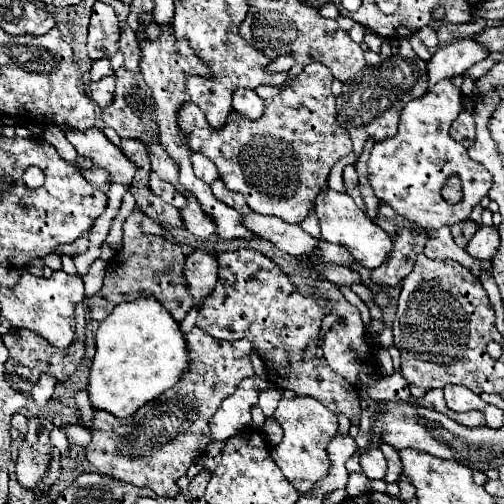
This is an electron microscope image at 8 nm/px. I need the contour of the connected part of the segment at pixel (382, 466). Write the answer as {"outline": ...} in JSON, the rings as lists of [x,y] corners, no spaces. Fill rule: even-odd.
{"outline":[[[372,449],[368,453],[362,453],[360,457],[362,463],[362,471],[368,475],[368,479],[384,479],[386,475],[386,459],[380,453],[380,449]]]}

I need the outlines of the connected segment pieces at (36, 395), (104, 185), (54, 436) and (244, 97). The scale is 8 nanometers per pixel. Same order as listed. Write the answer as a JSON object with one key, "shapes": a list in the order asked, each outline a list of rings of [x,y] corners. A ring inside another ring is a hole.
{"shapes":[[[[42,373],[40,375],[40,379],[36,381],[36,385],[34,385],[34,389],[32,389],[32,399],[36,401],[36,405],[40,405],[40,407],[44,407],[46,405],[46,401],[52,397],[52,393],[54,393],[54,385],[56,385],[56,377],[54,375],[50,375],[50,373]]],[[[93,166],[92,169],[81,170],[80,172],[93,187],[104,193],[108,193],[108,180],[110,179],[108,171]]],[[[54,429],[54,431],[50,433],[50,441],[60,449],[62,457],[66,459],[66,457],[68,457],[68,453],[70,453],[70,449],[68,449],[68,439],[64,437],[64,433],[62,433],[60,429]]],[[[238,89],[232,97],[232,105],[234,105],[234,111],[238,111],[242,117],[248,117],[248,119],[258,119],[260,113],[264,111],[264,99],[260,99],[256,95],[256,91],[250,91],[250,89]]]]}

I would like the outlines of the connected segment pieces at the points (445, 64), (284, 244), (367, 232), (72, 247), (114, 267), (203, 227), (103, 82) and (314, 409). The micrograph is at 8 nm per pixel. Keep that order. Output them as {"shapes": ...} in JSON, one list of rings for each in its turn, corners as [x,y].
{"shapes":[[[[462,39],[452,41],[432,55],[428,61],[428,87],[434,87],[442,79],[452,79],[454,75],[464,75],[474,63],[482,61],[488,55],[486,49],[480,49],[476,41]]],[[[250,211],[248,215],[242,217],[242,225],[262,235],[264,239],[272,241],[274,245],[278,245],[278,249],[294,257],[308,255],[318,245],[318,241],[310,237],[306,231],[302,231],[300,225],[290,225],[286,221],[280,221],[278,217],[260,215],[260,213]]],[[[326,187],[318,193],[314,209],[318,213],[320,227],[322,227],[320,237],[330,243],[346,247],[356,257],[356,261],[360,261],[362,267],[376,269],[388,257],[388,253],[392,249],[392,239],[388,237],[388,233],[382,227],[378,227],[374,221],[370,221],[362,209],[356,207],[354,199],[348,193],[338,193],[338,191]]],[[[87,231],[86,233],[84,233],[84,235],[79,237],[76,241],[74,241],[71,244],[61,245],[57,249],[56,254],[61,255],[64,253],[69,253],[69,251],[72,251],[73,256],[86,252],[89,246],[89,232],[90,231]]],[[[136,207],[132,211],[132,215],[124,221],[124,241],[122,241],[122,249],[116,255],[114,263],[106,265],[106,277],[102,289],[92,295],[92,307],[90,307],[90,319],[102,321],[106,319],[112,309],[122,303],[122,301],[134,301],[138,297],[148,297],[154,295],[164,307],[170,309],[172,317],[176,317],[176,321],[182,321],[188,313],[188,309],[192,307],[194,299],[188,291],[186,285],[186,277],[184,277],[184,259],[186,255],[182,253],[182,249],[168,241],[166,237],[160,235],[148,235],[142,233],[142,219],[146,217],[146,213]]],[[[188,193],[188,205],[184,209],[180,209],[182,219],[184,219],[184,227],[194,233],[196,237],[210,237],[216,231],[216,223],[212,221],[212,217],[208,213],[202,211],[200,203],[196,201],[196,197],[192,193]]],[[[110,75],[110,77],[104,77],[96,83],[90,85],[90,91],[92,91],[92,99],[104,107],[104,105],[110,105],[112,101],[112,93],[114,93],[114,87],[116,87],[116,75]]],[[[292,397],[292,399],[280,399],[280,405],[276,407],[272,415],[284,429],[284,439],[280,445],[272,449],[272,459],[278,465],[278,469],[284,473],[284,477],[300,491],[312,491],[312,485],[320,479],[324,479],[330,471],[330,457],[328,457],[328,443],[334,437],[334,431],[338,429],[338,417],[324,407],[314,397]]]]}

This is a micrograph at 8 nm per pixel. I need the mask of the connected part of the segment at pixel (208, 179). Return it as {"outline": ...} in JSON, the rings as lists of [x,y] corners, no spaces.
{"outline":[[[192,151],[190,161],[192,161],[192,167],[194,167],[196,177],[200,177],[204,183],[212,183],[214,179],[218,179],[216,165],[214,165],[210,159],[206,159],[204,155],[200,155],[200,153],[194,153],[194,151]]]}

